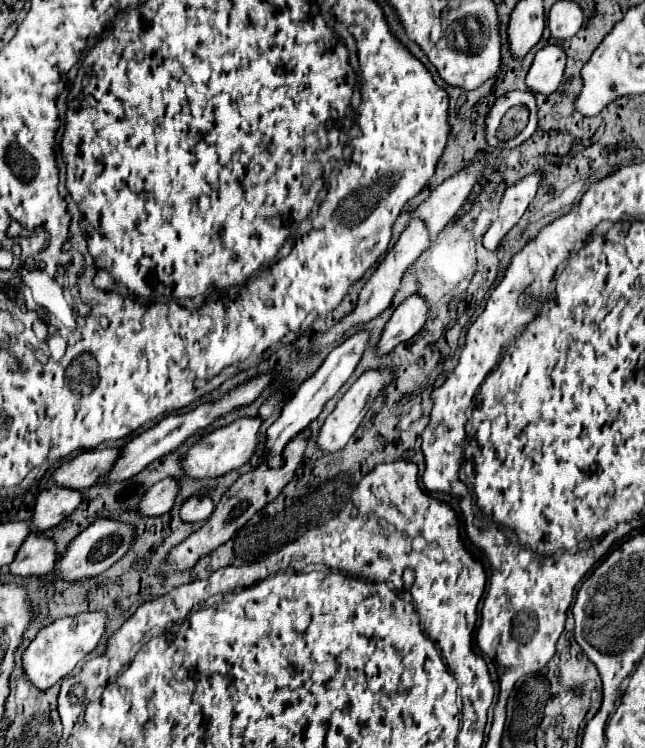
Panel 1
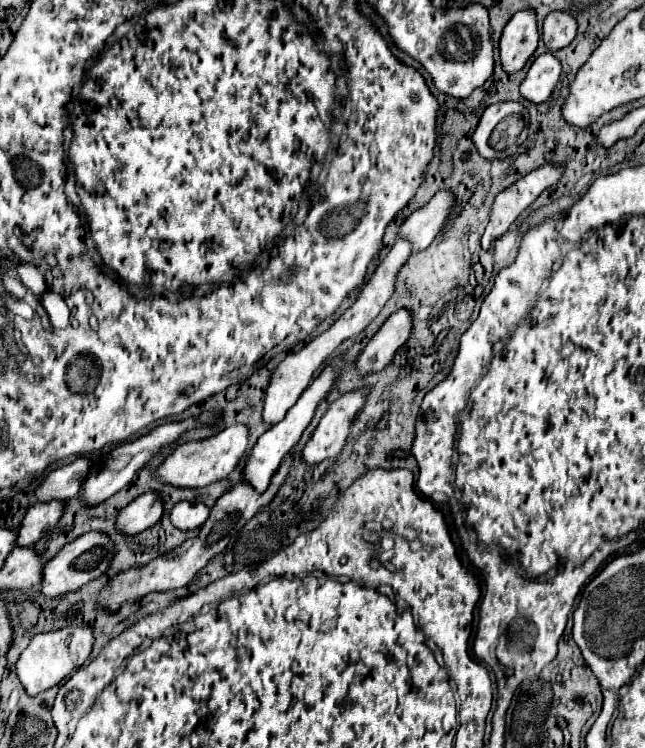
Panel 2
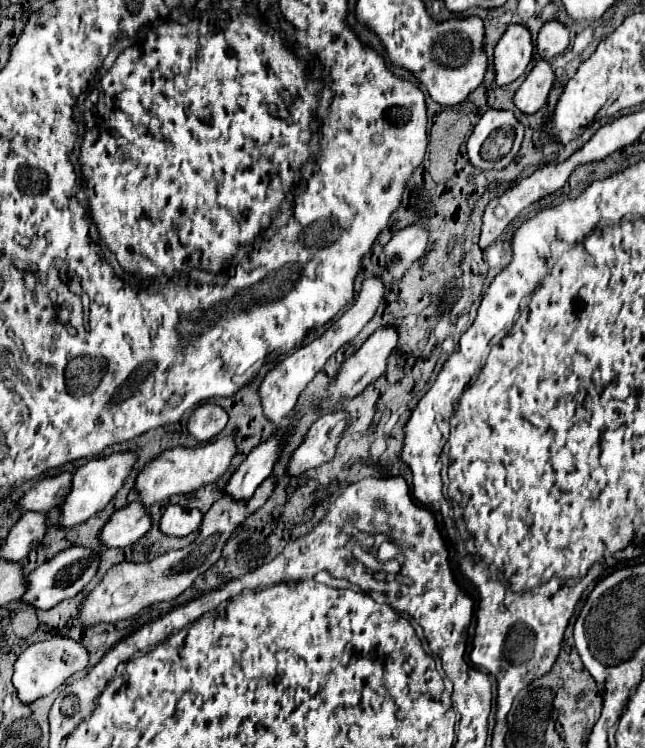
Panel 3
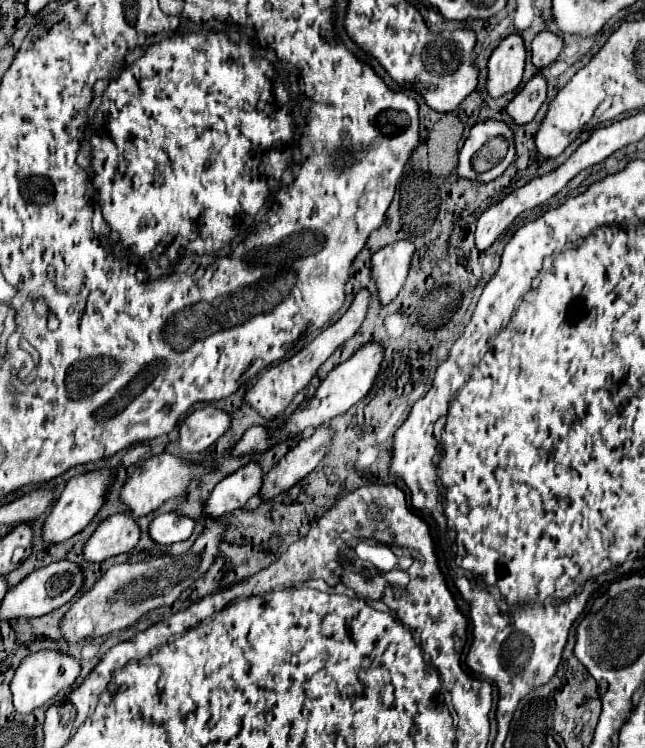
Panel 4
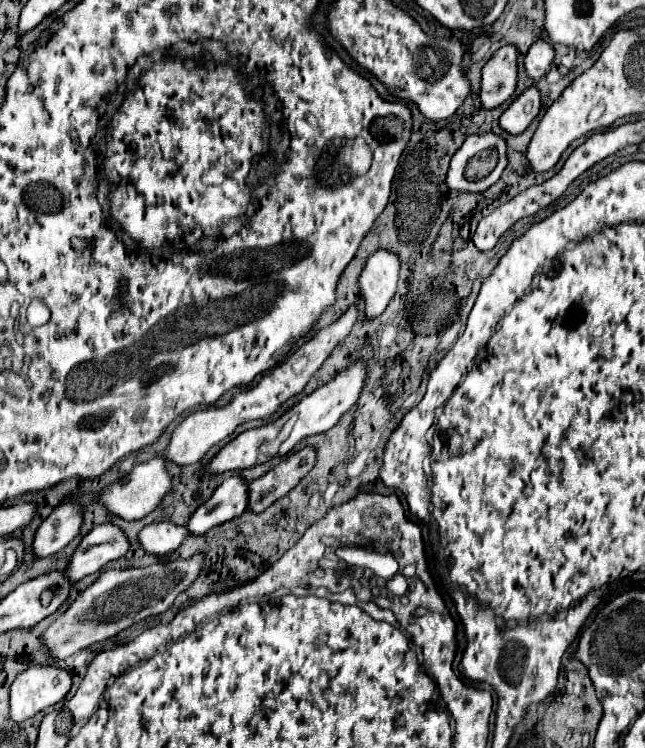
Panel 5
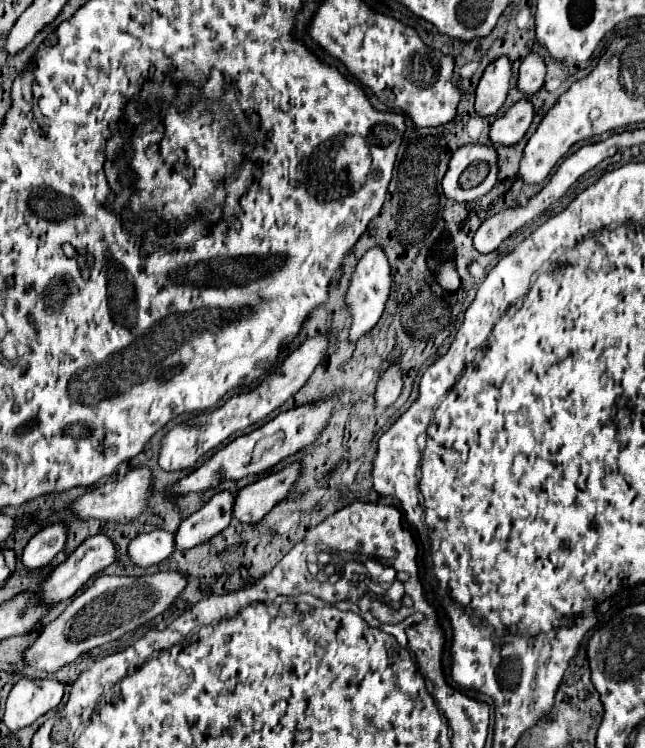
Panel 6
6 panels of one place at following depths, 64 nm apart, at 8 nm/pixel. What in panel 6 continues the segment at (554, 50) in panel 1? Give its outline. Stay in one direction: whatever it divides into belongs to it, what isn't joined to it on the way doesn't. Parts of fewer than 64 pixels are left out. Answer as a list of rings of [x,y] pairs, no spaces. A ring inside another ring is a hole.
[[[520,100],[504,116],[498,116],[490,126],[490,144],[492,146],[514,146],[526,134],[534,116],[530,100]]]

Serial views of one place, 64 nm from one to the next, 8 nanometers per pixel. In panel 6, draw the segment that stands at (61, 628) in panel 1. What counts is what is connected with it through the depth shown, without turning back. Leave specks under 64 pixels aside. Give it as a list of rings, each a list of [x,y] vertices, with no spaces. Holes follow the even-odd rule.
[[[22,680],[10,690],[2,722],[10,732],[18,732],[42,718],[44,714],[56,710],[62,694],[64,684],[60,680]]]

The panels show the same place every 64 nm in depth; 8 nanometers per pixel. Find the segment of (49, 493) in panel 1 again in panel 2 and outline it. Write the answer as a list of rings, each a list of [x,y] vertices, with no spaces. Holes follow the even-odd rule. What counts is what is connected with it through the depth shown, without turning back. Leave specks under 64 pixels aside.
[[[34,504],[28,508],[20,528],[16,530],[16,546],[28,548],[46,536],[62,516],[62,504]]]

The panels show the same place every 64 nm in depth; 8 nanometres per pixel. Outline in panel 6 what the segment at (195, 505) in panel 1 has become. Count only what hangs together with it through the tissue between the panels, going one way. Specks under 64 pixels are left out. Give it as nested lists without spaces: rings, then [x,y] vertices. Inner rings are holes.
[[[154,530],[136,536],[128,546],[128,562],[140,570],[148,570],[172,554],[172,532]]]

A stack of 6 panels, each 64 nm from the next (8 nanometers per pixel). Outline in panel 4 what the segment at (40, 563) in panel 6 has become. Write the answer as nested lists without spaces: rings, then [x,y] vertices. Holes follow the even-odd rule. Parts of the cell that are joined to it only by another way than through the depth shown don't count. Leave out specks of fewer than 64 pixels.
[[[106,468],[72,478],[72,480],[66,484],[66,488],[62,490],[58,502],[54,504],[50,516],[48,516],[46,522],[44,522],[42,540],[44,540],[48,546],[52,546],[52,544],[60,544],[60,542],[76,536],[78,532],[82,532],[82,530],[88,526],[88,522],[96,516],[96,512],[100,510],[102,500],[104,500],[104,492],[106,492],[110,480],[112,480],[112,472],[106,470]]]

